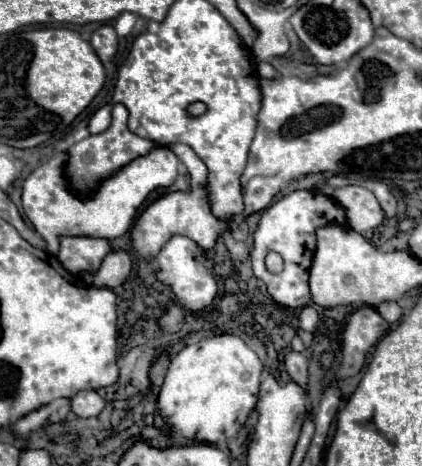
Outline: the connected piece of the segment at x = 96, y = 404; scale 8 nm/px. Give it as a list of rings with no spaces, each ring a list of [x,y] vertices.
[[[79,391],[71,401],[71,409],[79,417],[95,417],[101,413],[103,407],[105,399],[97,391]]]

